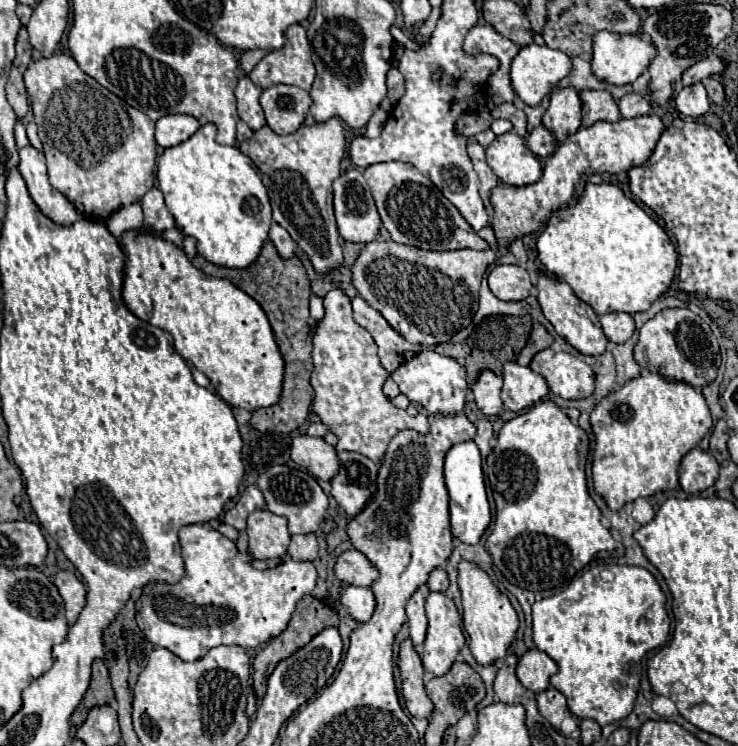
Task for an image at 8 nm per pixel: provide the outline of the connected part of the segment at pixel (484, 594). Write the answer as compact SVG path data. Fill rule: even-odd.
M471 562L459 564L459 590L463 596L463 626L469 634L471 654L481 666L491 666L497 660L503 660L519 628L519 618L509 598L495 588L487 572Z

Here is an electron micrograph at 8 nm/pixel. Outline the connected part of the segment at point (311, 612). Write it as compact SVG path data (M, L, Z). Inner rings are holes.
M303 596L303 598L299 600L299 606L295 608L295 614L293 614L293 618L291 618L287 630L283 630L283 634L279 634L279 636L273 638L271 642L267 642L267 644L257 652L257 656L255 656L255 660L253 660L253 688L255 688L257 698L263 698L263 696L265 696L267 678L271 676L271 670L275 670L275 666L277 666L283 658L291 656L297 648L305 646L305 644L307 644L315 634L319 634L323 628L329 628L329 626L337 628L337 624L339 624L339 618L337 618L337 614L333 612L333 608L331 608L329 604L325 604L323 600L313 598L313 596Z

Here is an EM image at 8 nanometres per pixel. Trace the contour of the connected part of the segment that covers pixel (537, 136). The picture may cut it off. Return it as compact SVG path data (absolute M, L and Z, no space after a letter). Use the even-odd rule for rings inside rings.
M543 126L535 128L535 130L527 136L525 144L527 144L527 148L529 148L535 156L539 156L539 158L547 158L547 156L553 154L555 148L557 148L555 138L553 138L553 136L549 134L549 130L543 128Z

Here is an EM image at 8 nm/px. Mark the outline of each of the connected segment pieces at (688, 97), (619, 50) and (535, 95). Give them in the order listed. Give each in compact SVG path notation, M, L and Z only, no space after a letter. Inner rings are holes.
M701 82L693 84L693 86L685 86L677 92L675 96L675 104L677 110L685 116L703 116L711 106L709 106L709 96L705 92L705 86Z
M601 30L593 36L591 70L603 82L609 82L609 84L615 84L615 86L625 86L625 84L631 84L633 80L637 80L641 76L641 72L649 66L653 56L655 56L655 48L643 36L631 36L631 34L621 36L621 34Z
M529 44L513 58L511 84L525 104L537 106L569 72L571 58L567 54L549 46Z

